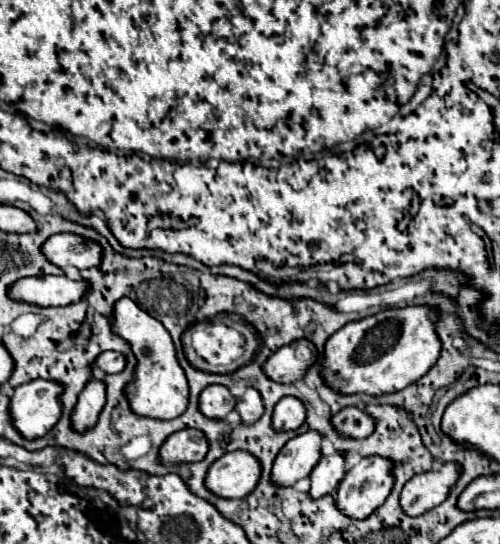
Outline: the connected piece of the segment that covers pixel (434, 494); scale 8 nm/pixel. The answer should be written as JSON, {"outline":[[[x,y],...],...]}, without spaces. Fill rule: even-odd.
{"outline":[[[444,463],[432,471],[414,475],[414,479],[410,479],[400,493],[402,513],[418,517],[430,511],[432,507],[440,505],[448,497],[456,479],[458,479],[458,465],[454,463]]]}

